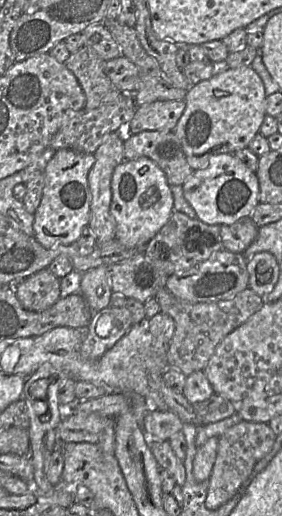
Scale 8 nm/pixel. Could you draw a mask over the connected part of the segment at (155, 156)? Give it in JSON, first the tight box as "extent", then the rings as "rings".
{"extent":[124,131,194,186],"rings":[[[142,131],[124,141],[125,160],[147,157],[165,173],[170,186],[183,185],[194,170],[190,167],[174,131]]]}

